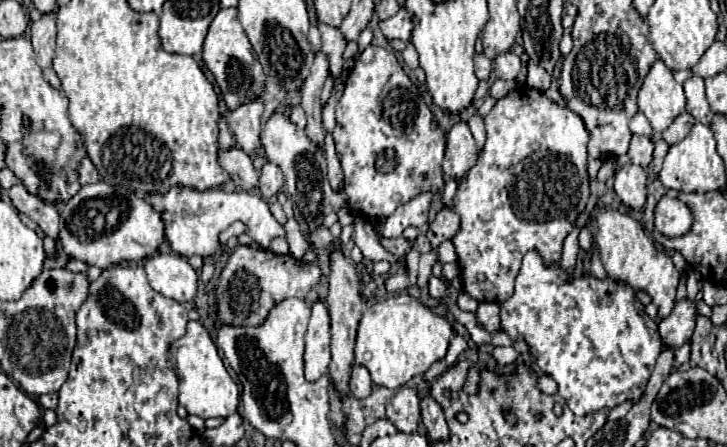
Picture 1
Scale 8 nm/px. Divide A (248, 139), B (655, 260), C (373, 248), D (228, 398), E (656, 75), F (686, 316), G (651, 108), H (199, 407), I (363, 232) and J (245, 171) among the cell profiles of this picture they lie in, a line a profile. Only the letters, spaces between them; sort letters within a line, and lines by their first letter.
A
B
C I
D H
E G
F
J

